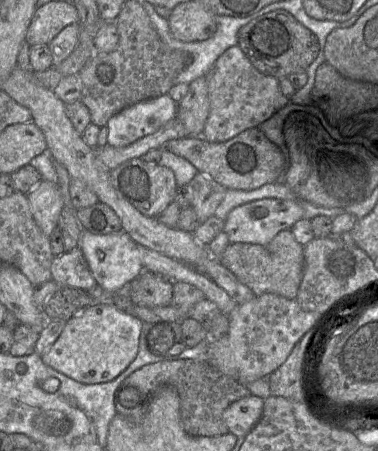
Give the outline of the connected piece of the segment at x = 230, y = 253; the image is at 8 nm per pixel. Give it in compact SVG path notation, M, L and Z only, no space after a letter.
M283 230L265 245L230 244L219 258L219 262L252 290L255 296L273 293L296 299L304 268L303 248L304 246L295 240L291 230Z

